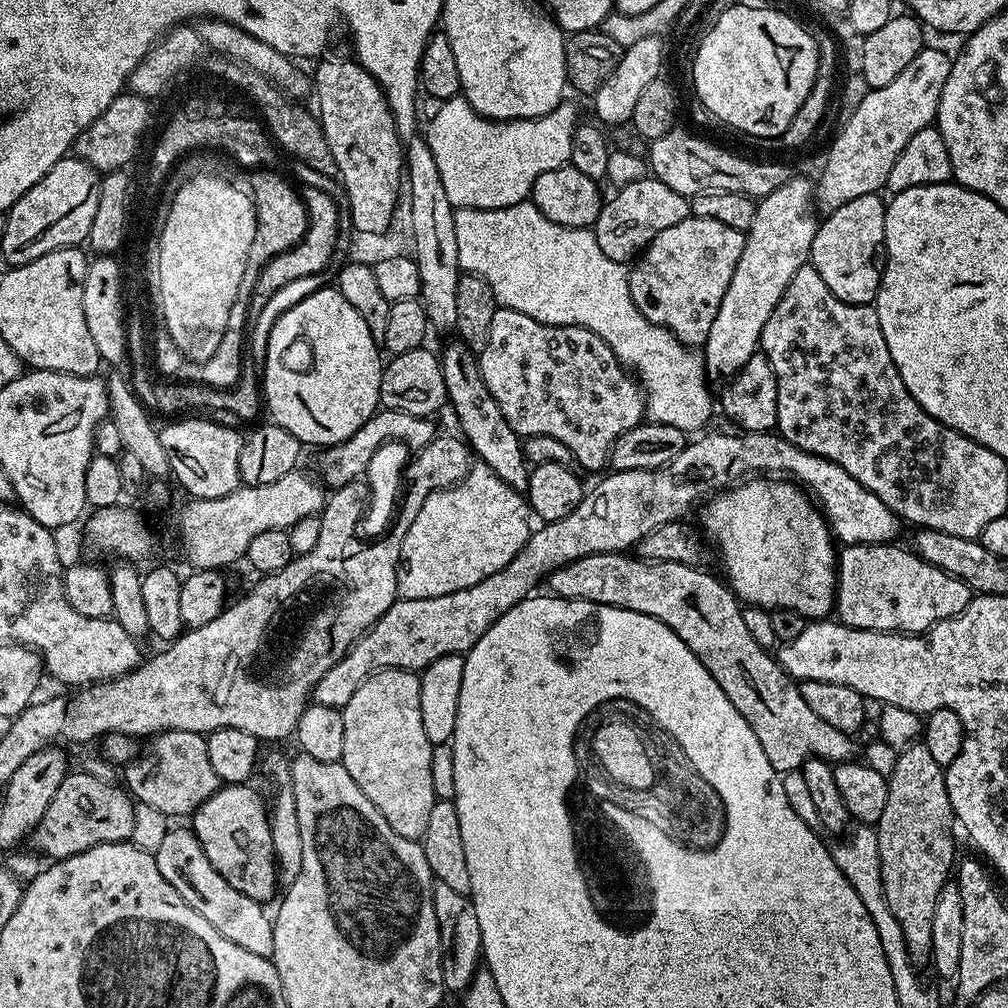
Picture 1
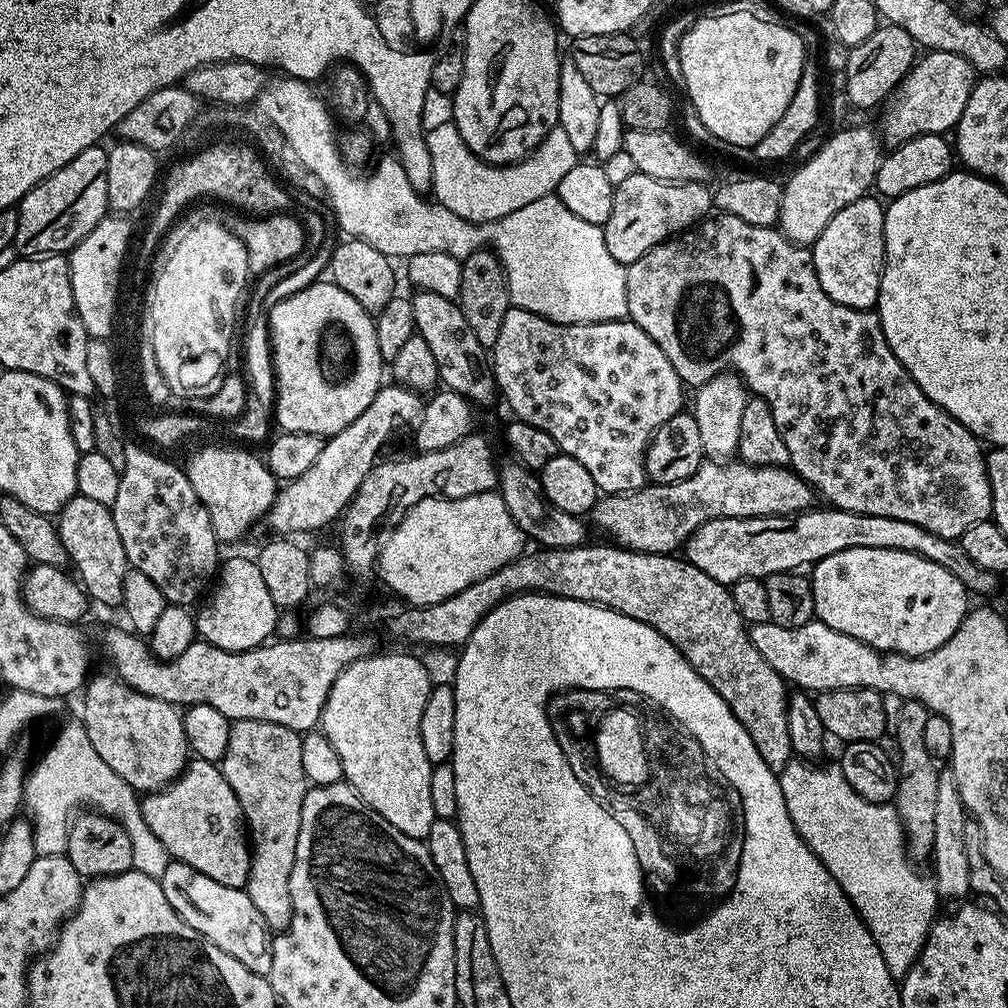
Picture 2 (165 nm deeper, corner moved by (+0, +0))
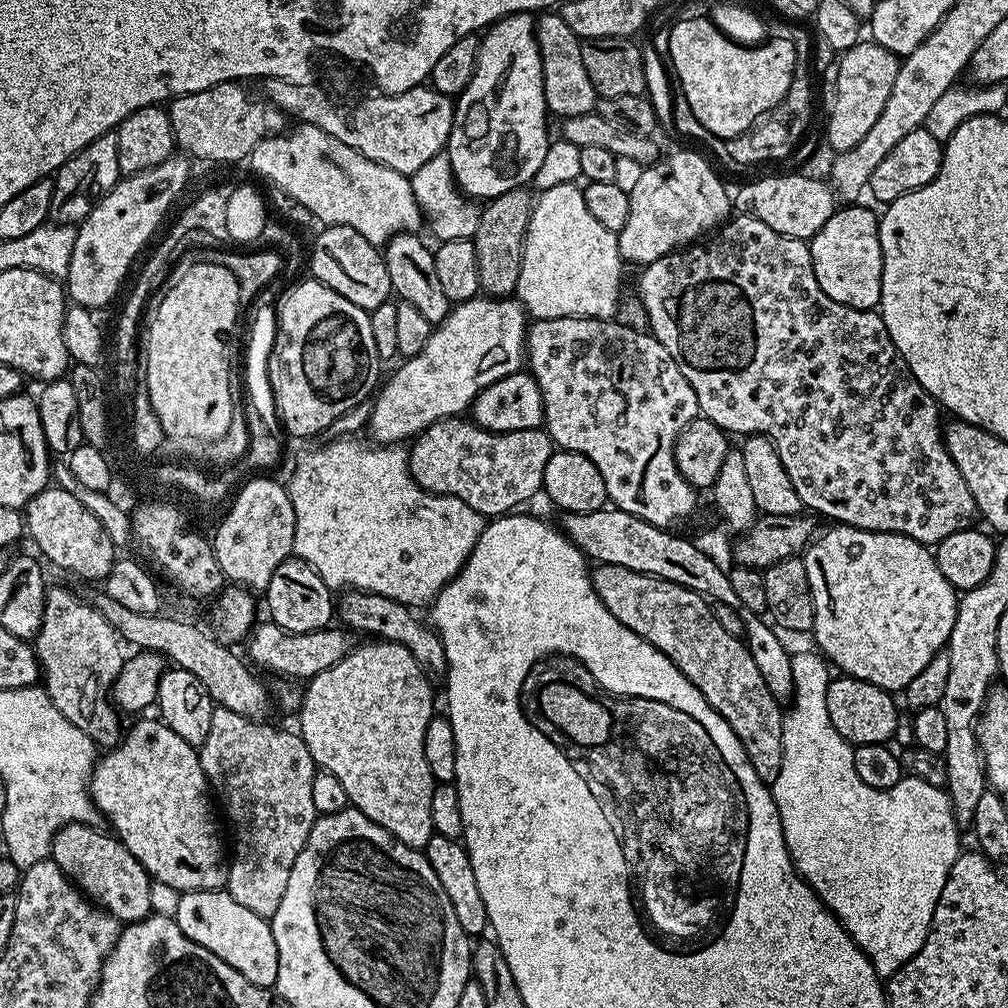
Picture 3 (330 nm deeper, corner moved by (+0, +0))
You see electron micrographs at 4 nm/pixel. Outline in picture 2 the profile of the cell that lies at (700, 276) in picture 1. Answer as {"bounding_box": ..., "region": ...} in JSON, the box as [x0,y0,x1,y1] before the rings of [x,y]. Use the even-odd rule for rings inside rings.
{"bounding_box":[627,214,992,542],"region":[[[712,214],[687,232],[681,232],[679,236],[663,240],[658,246],[646,250],[646,254],[627,265],[627,269],[628,316],[639,328],[646,330],[646,334],[650,334],[658,346],[662,346],[662,354],[670,358],[670,366],[678,370],[678,378],[685,385],[699,386],[710,382],[721,369],[736,373],[753,397],[764,400],[770,406],[778,434],[782,434],[782,442],[786,442],[786,450],[790,450],[792,471],[797,472],[812,487],[813,493],[820,495],[821,492],[831,507],[854,514],[879,514],[881,518],[914,522],[914,526],[922,526],[922,530],[930,530],[930,534],[938,534],[953,542],[959,541],[960,536],[966,534],[970,526],[974,526],[974,522],[991,517],[992,491],[986,452],[980,449],[981,441],[949,412],[938,407],[918,386],[918,382],[910,378],[902,362],[898,362],[894,350],[890,350],[882,322],[875,311],[842,306],[834,302],[826,290],[822,290],[822,282],[818,282],[818,274],[814,270],[811,247],[787,240],[784,233],[775,227],[750,226],[750,222],[742,222],[742,218]]]}

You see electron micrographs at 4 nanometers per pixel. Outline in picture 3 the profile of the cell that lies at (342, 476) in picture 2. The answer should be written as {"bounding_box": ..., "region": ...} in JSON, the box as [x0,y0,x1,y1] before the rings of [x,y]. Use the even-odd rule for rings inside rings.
{"bounding_box":[367,298,529,445],"region":[[[477,298],[457,303],[448,317],[433,327],[430,342],[426,342],[418,354],[407,357],[404,365],[388,382],[383,383],[375,395],[367,426],[367,431],[372,432],[371,439],[377,445],[408,442],[425,432],[434,422],[467,413],[478,394],[486,390],[490,382],[498,382],[498,378],[521,371],[526,360],[529,323],[523,304],[515,298]]]}

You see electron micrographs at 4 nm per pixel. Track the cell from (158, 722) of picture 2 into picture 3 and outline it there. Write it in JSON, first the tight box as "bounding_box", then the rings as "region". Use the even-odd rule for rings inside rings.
{"bounding_box":[34,587,126,750],"region":[[[49,587],[44,593],[44,613],[42,614],[42,626],[38,630],[38,634],[34,638],[34,647],[36,656],[40,660],[40,670],[42,673],[42,687],[48,693],[50,702],[54,702],[54,706],[58,706],[58,710],[64,715],[69,722],[74,722],[74,726],[78,726],[78,730],[82,730],[82,734],[86,734],[101,749],[111,750],[120,743],[122,739],[122,727],[120,728],[121,713],[115,704],[112,703],[110,697],[112,695],[112,683],[118,678],[120,667],[123,666],[126,659],[125,653],[120,653],[122,649],[121,641],[116,635],[116,631],[110,626],[110,622],[106,622],[106,618],[102,618],[102,614],[98,614],[98,610],[87,599],[84,600],[80,596],[75,596],[68,588],[52,588]]]}

